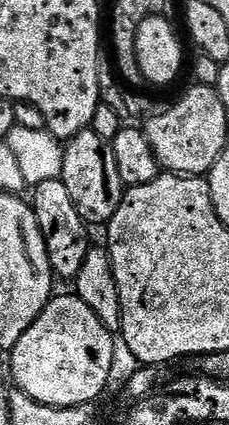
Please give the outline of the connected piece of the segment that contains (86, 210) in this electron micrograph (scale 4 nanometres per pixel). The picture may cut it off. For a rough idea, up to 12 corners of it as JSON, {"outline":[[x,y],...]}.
{"outline":[[82,130],[62,183],[89,226],[107,225],[125,187],[109,143]]}

